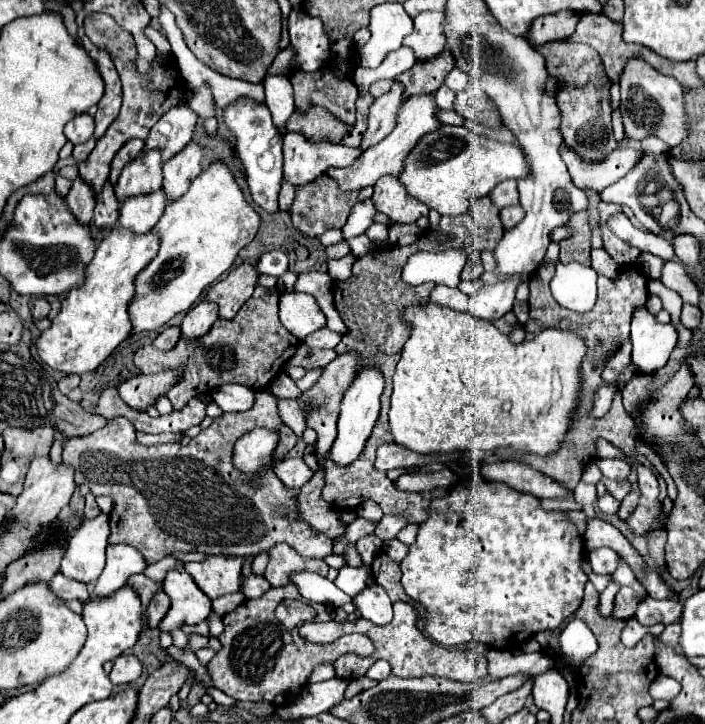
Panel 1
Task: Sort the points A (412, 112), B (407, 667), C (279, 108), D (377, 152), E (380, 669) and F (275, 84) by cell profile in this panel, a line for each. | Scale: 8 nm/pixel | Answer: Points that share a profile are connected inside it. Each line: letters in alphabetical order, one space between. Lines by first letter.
A D
B
C F
E

